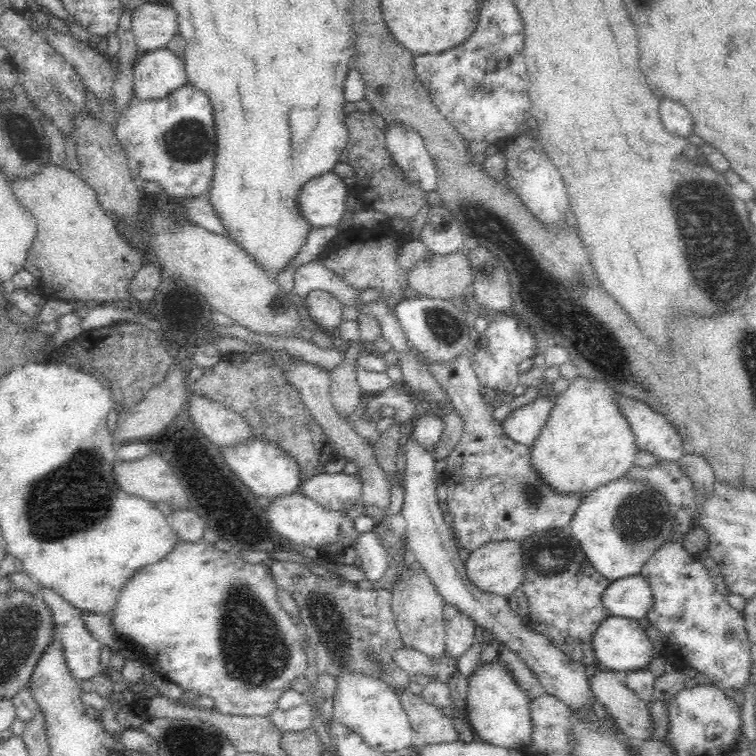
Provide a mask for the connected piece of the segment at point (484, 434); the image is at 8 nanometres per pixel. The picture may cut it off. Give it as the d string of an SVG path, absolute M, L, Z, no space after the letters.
M462 354L452 364L446 364L446 366L433 364L431 360L427 360L422 355L419 355L419 358L426 363L436 382L448 394L449 409L462 418L462 438L445 458L446 474L450 474L450 477L445 481L447 498L444 502L449 508L449 517L453 518L452 526L454 526L458 546L472 552L490 541L522 540L536 533L569 527L578 506L584 502L584 498L590 494L591 490L560 491L540 475L540 471L532 465L533 446L515 442L504 431L503 421L498 422L494 418L494 406L482 397L482 384L480 384L476 371L472 368L471 358L468 357L468 354Z

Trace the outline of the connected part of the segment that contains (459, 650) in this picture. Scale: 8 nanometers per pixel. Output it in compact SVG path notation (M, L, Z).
M448 603L443 610L445 652L459 659L474 642L476 623L470 615Z

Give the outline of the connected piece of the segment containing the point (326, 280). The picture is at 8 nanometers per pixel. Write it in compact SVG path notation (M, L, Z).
M312 260L309 263L300 265L294 272L293 292L296 300L304 308L304 301L310 295L311 290L322 289L330 291L342 304L359 306L360 292L350 288L344 280L330 272L319 260Z

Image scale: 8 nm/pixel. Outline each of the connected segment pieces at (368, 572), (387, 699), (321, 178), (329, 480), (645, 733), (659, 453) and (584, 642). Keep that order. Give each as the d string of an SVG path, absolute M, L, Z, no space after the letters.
M374 528L368 532L360 532L354 541L354 546L357 557L362 560L361 568L366 579L370 582L380 580L391 563L380 535L374 531Z
M360 673L336 678L338 691L333 698L332 720L362 735L366 744L374 749L396 752L396 750L414 746L412 738L414 738L415 731L399 694L392 686L389 686L384 680Z
M334 172L317 175L301 189L299 204L313 227L338 225L347 210L349 190L350 186Z
M326 471L302 482L300 493L314 499L328 509L348 509L360 503L362 479L345 473L329 474Z
M599 669L590 677L590 688L592 695L607 707L622 734L632 741L652 739L657 724L651 718L651 704L625 686L620 675Z
M620 396L620 407L632 425L637 448L659 460L678 461L684 452L684 440L664 413L641 400Z
M576 539L572 542L574 556L562 570L540 574L538 570L529 568L524 582L507 597L507 601L530 629L536 629L538 633L548 637L550 643L560 648L569 658L585 666L598 665L593 637L602 622L611 615L602 604L602 594L611 581L592 566L579 542Z

